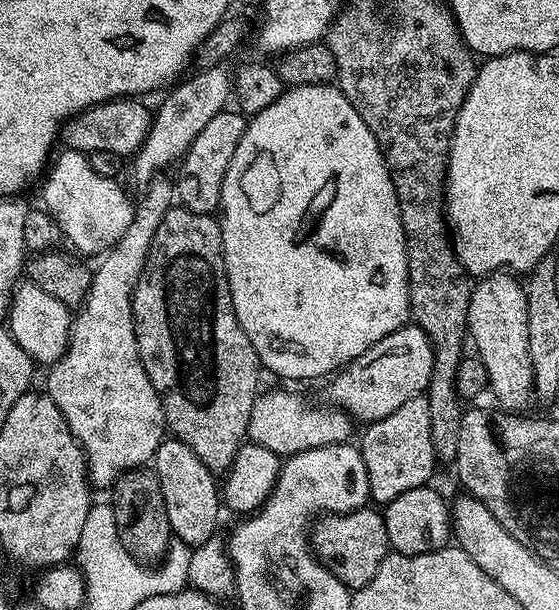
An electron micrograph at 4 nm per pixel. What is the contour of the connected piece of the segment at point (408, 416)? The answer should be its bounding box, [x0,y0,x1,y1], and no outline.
[358,396,438,504]

